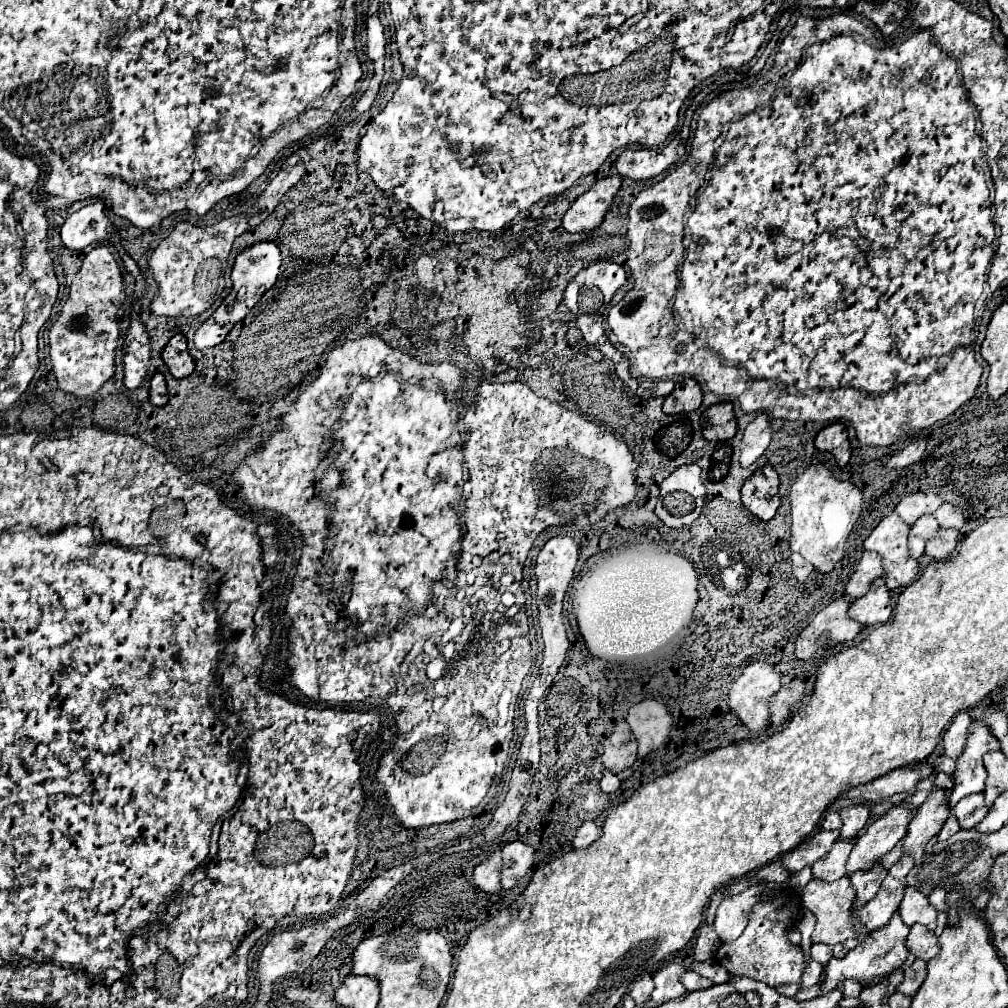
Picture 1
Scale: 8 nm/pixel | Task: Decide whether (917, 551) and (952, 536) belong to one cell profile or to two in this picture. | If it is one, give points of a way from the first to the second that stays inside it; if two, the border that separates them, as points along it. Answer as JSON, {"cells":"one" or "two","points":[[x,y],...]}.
{"cells":"two","points":[[925,555],[925,548],[928,544],[928,541],[931,541],[933,538],[936,538],[937,534],[941,531],[941,528]]}

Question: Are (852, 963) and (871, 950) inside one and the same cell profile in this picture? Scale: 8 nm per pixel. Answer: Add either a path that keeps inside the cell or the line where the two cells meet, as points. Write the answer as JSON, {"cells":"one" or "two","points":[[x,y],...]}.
{"cells":"one","points":[[860,957]]}

